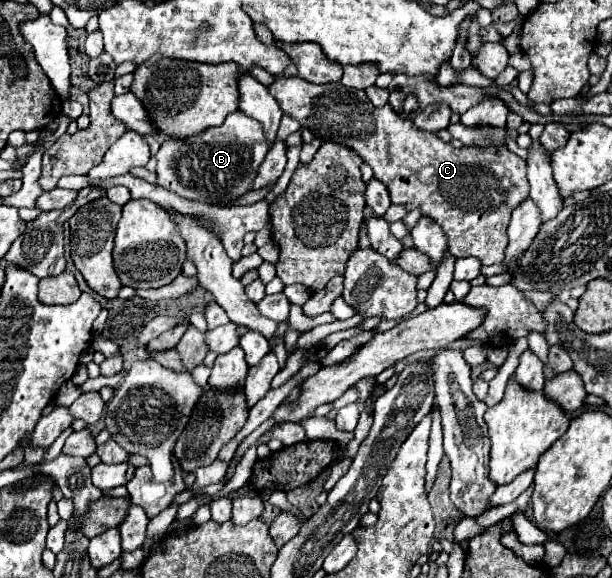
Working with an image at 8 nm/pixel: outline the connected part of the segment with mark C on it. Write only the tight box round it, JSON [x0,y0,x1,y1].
[269,76,529,264]

